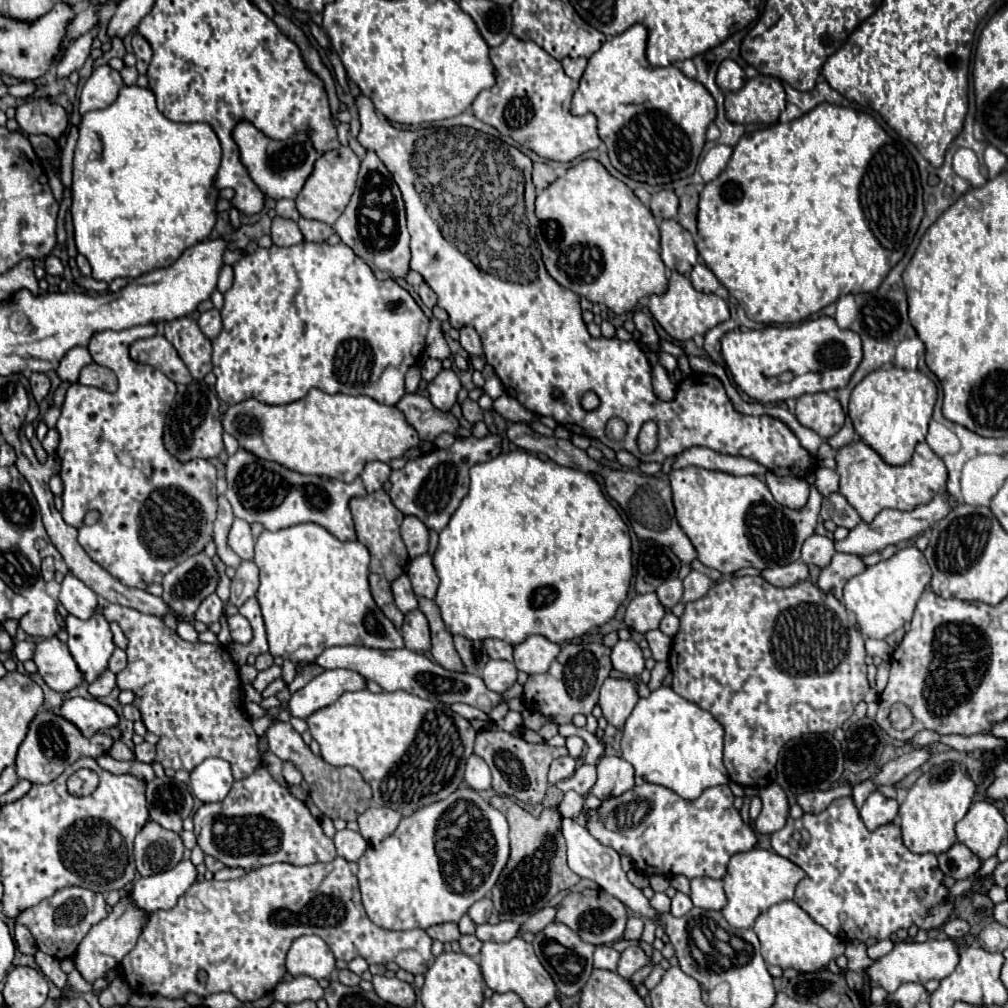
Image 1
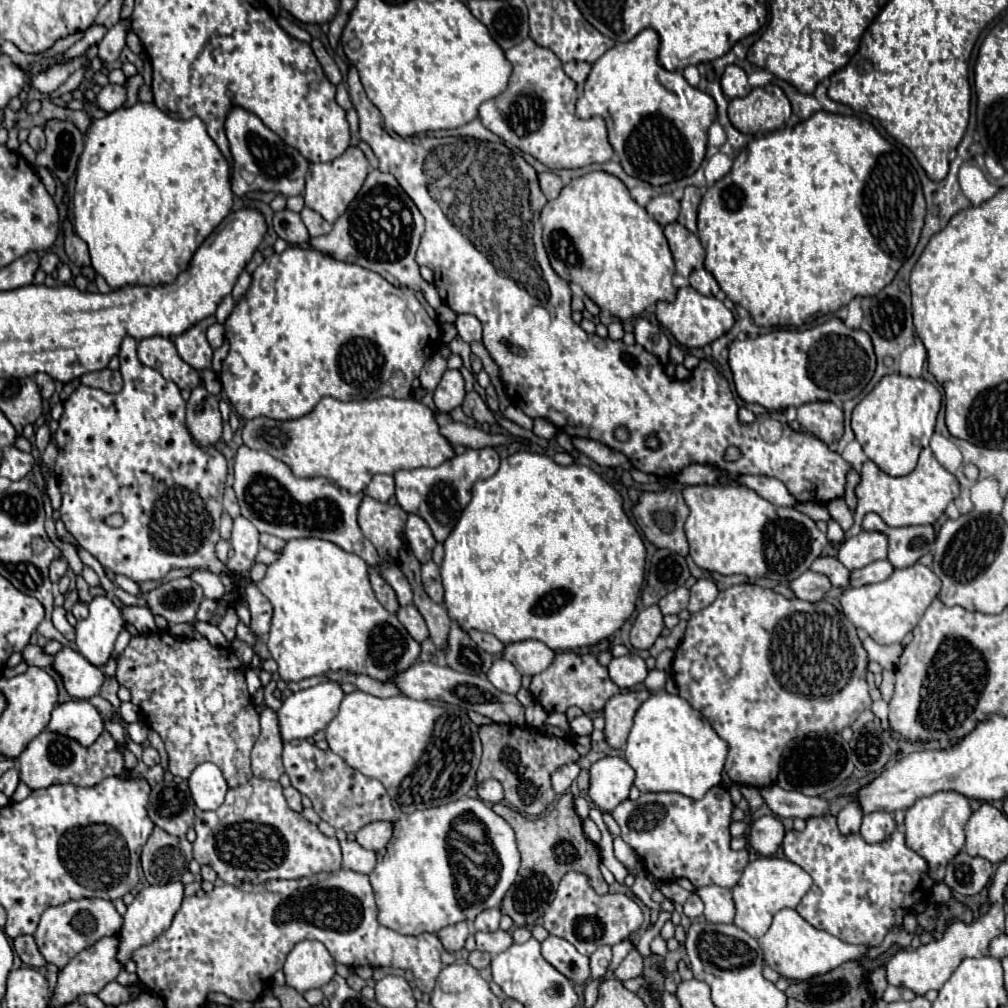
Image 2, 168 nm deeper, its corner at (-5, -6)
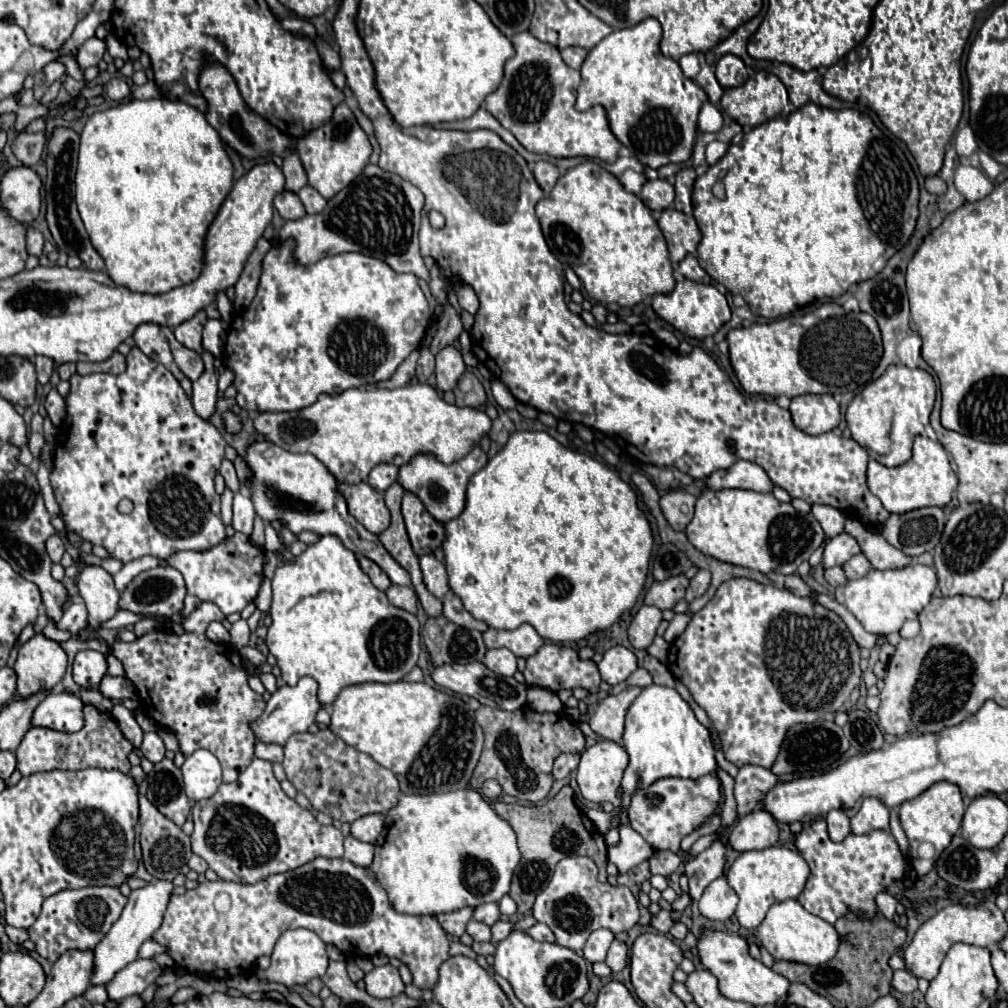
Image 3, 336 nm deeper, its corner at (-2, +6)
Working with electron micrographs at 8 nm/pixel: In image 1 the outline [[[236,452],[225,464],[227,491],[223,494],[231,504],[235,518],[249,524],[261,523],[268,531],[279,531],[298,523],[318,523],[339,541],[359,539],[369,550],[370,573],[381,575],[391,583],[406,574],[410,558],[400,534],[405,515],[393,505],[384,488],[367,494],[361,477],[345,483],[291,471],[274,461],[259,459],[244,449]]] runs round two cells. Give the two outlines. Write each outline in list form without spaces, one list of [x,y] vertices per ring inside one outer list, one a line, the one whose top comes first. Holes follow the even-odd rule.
[[[239,449],[228,458],[226,469],[226,493],[223,494],[233,508],[235,518],[246,523],[261,523],[268,531],[279,531],[298,523],[318,523],[339,541],[356,538],[350,502],[356,497],[365,497],[367,491],[361,477],[345,483],[317,475],[305,475],[291,471],[275,463],[264,461],[256,455]]]
[[[382,488],[368,493],[365,497],[356,497],[351,500],[350,508],[356,529],[356,538],[369,550],[370,573],[381,575],[391,583],[406,574],[410,558],[400,534],[405,515],[393,505],[388,492]]]

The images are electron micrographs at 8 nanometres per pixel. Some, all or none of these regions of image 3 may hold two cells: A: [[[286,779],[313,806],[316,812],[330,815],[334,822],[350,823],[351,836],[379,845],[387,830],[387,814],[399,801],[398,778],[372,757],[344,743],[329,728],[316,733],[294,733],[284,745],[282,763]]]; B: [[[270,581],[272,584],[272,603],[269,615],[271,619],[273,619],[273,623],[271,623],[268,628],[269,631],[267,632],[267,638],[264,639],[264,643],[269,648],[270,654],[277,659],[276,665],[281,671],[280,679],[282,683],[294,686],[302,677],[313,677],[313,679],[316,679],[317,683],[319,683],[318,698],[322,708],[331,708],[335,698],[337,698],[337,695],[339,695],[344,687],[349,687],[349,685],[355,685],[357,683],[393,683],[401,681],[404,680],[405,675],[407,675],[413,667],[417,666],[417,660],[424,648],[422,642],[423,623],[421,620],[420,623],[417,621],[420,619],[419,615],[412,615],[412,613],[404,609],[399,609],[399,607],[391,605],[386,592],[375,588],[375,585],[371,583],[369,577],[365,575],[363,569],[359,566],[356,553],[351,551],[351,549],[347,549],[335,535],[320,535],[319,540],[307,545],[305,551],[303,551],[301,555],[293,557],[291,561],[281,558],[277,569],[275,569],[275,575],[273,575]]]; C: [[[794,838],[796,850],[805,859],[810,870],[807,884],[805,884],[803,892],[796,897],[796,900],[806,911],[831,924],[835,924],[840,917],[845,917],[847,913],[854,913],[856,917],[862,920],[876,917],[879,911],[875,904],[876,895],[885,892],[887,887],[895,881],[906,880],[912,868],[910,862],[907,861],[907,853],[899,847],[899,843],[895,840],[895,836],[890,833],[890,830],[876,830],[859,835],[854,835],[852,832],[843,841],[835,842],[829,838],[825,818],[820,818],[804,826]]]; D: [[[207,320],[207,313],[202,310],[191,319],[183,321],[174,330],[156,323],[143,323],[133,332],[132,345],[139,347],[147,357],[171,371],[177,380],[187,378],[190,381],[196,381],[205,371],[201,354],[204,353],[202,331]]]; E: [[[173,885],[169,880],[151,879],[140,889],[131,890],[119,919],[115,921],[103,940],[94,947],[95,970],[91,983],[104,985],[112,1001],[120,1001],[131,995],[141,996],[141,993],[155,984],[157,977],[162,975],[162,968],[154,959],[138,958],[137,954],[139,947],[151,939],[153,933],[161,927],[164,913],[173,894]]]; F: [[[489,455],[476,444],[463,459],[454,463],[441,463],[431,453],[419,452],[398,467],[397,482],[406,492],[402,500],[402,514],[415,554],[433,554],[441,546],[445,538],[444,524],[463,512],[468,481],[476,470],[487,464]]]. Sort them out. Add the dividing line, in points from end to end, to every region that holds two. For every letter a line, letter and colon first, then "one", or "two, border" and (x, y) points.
A: two, border (386, 815), (384, 813), (365, 814), (350, 823)
B: one
C: one
D: two, border (173, 330), (174, 336), (186, 348), (190, 348), (200, 355)
E: two, border (138, 958), (135, 958), (121, 968), (105, 985)
F: two, border (406, 492), (411, 492), (432, 516), (444, 523)

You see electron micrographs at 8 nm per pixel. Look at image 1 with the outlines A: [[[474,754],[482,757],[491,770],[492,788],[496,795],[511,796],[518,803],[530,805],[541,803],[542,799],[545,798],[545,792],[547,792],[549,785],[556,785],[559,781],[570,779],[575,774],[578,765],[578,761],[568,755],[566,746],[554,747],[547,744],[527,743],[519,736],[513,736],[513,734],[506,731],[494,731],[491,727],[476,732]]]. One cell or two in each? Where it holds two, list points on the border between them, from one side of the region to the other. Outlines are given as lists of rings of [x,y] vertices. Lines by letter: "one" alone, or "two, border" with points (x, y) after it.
A: two, border (567, 755), (558, 756), (550, 764), (547, 771), (547, 781), (550, 784)

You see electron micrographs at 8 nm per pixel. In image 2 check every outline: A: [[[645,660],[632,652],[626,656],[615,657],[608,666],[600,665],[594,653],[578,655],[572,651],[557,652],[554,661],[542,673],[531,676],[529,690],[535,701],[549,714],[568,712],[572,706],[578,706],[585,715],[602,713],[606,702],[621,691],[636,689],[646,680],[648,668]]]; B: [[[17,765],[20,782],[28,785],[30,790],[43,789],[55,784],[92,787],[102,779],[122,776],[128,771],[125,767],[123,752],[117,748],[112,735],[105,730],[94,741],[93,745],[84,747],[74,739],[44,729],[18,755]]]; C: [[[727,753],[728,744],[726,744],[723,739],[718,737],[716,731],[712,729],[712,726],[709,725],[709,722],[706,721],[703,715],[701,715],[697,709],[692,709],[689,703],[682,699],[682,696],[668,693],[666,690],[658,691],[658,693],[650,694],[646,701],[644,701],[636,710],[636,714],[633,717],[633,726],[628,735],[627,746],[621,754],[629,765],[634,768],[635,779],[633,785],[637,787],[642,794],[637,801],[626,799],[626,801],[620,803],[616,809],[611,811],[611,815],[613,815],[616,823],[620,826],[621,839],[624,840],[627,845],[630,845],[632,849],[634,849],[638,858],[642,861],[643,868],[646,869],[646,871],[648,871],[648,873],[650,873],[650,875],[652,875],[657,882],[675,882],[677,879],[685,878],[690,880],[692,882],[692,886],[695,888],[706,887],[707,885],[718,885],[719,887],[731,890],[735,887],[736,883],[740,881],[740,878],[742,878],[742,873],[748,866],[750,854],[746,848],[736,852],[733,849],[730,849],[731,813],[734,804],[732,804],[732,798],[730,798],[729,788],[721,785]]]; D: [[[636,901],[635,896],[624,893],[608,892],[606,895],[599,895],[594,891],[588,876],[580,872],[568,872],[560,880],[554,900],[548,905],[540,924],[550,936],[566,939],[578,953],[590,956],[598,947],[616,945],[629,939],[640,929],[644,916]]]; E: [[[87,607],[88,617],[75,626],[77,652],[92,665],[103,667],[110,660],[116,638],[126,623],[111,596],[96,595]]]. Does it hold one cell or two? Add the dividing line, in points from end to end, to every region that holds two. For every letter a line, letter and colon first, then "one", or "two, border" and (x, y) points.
A: two, border (607, 666), (609, 678), (621, 690)
B: one
C: two, border (720, 784), (712, 786), (700, 798), (691, 798), (674, 791), (648, 791), (642, 794)
D: one
E: one

